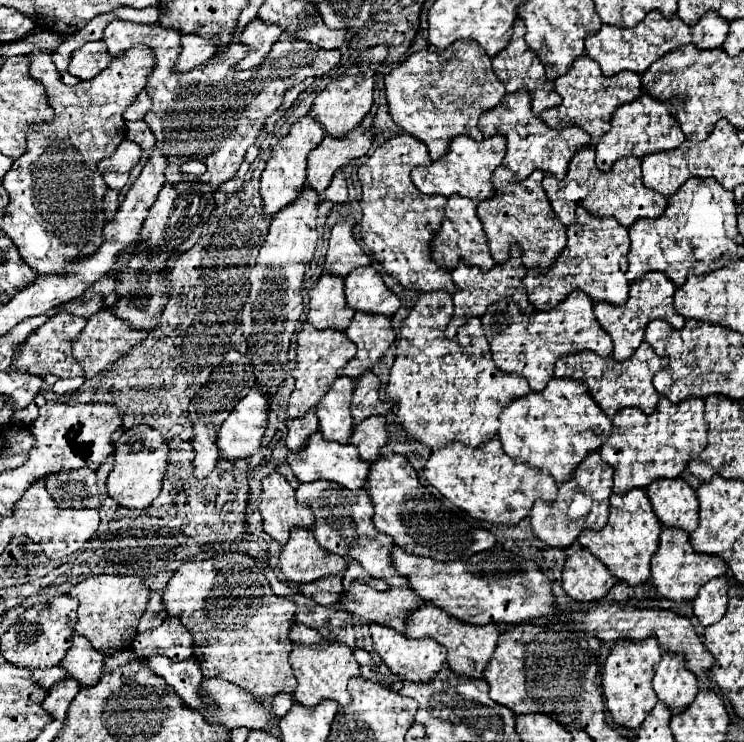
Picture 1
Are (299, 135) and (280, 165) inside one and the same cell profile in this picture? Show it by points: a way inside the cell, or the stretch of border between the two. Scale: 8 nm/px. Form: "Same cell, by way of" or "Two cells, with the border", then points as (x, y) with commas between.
Same cell, by way of (285, 164)

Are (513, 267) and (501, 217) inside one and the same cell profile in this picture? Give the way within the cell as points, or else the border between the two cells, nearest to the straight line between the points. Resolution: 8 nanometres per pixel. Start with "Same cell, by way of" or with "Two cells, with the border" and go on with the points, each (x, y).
Two cells, with the border (495, 263), (506, 262), (509, 258), (510, 246), (513, 243), (518, 243), (521, 251), (523, 251), (522, 262), (527, 269)

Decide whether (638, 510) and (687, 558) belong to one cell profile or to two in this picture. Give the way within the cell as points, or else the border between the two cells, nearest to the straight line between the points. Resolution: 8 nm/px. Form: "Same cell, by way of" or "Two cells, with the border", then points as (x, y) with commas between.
Two cells, with the border (649, 581), (651, 576), (651, 559), (652, 556), (654, 556), (654, 554), (656, 553), (656, 550), (658, 550), (660, 534), (663, 526)

